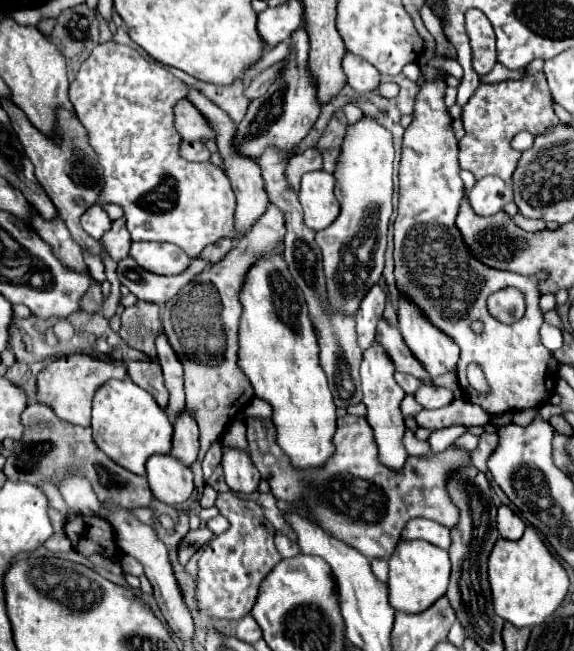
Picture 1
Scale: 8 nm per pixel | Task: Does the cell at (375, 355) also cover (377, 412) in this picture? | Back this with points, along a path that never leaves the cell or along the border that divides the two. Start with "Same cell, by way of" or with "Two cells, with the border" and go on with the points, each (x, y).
Same cell, by way of (381, 385)

